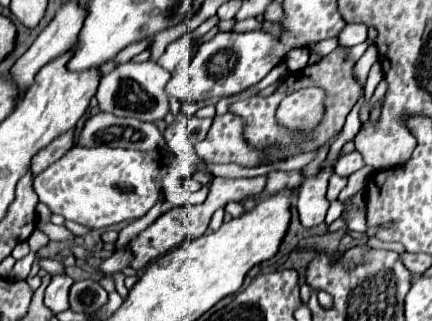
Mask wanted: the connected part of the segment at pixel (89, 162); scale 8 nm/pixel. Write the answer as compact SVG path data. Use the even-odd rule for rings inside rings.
M74 147L34 179L34 191L52 213L92 229L104 229L146 215L160 197L160 151L138 159L138 151L114 147Z

